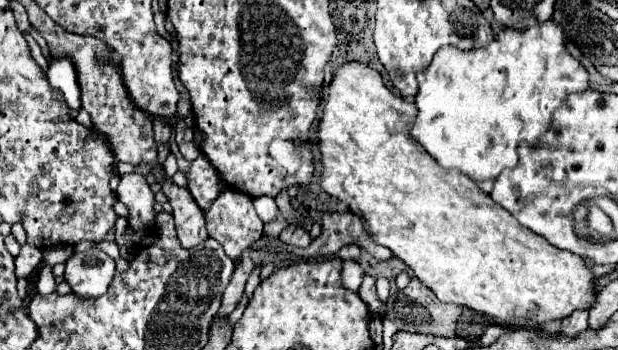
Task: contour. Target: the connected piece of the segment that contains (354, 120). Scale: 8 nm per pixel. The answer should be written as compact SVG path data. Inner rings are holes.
M358 62L342 64L330 86L326 86L326 92L328 100L318 128L324 166L320 176L322 188L346 202L350 212L362 218L366 232L408 264L416 278L430 288L440 302L460 304L500 320L524 318L538 326L550 320L562 320L574 310L590 310L594 306L596 278L586 262L520 226L518 220L494 204L468 176L436 164L410 136L416 106L392 94L376 70Z

